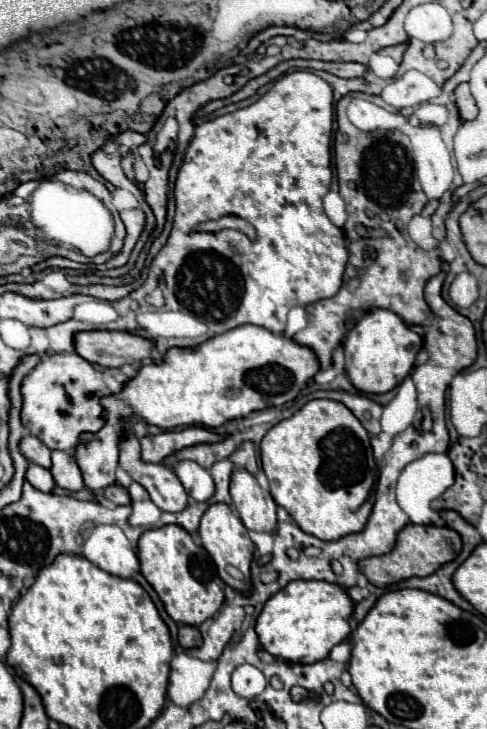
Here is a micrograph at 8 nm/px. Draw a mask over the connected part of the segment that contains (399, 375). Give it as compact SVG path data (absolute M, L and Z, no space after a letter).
M386 309L368 311L348 333L344 343L346 375L352 385L366 395L380 395L400 385L412 371L422 337L404 325L404 321Z

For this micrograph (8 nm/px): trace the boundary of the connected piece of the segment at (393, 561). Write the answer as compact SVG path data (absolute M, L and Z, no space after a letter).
M406 525L398 533L398 541L394 551L378 557L370 557L366 561L360 561L362 573L366 579L376 587L388 587L394 583L400 583L410 577L426 577L440 569L440 565L452 561L462 549L460 535L450 527L434 527L434 525Z

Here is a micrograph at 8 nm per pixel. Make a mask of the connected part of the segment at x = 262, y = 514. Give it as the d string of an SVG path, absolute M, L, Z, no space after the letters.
M234 469L230 495L234 509L240 515L246 529L270 535L278 531L278 519L276 519L278 507L270 491L264 491L254 475L250 475L244 469Z

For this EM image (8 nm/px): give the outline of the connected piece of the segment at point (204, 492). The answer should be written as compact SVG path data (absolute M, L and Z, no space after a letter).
M180 461L174 471L194 501L208 501L214 495L216 485L208 469L194 461Z

